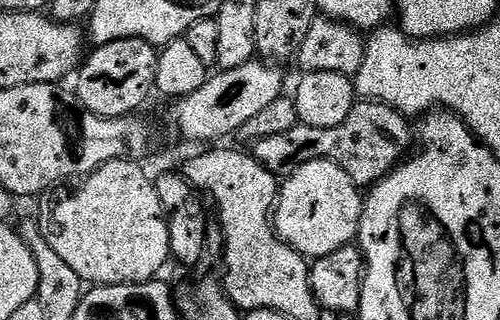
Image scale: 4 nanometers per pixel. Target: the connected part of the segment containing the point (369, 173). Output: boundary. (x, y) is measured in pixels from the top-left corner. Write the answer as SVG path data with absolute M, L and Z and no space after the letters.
M356 102L353 110L349 110L349 118L345 118L341 126L322 128L299 123L293 126L293 130L285 130L285 134L273 134L273 138L261 138L254 141L253 155L257 162L261 162L261 166L265 166L265 170L269 170L274 176L280 178L292 176L298 168L305 166L305 162L328 160L341 166L341 170L349 174L349 178L359 189L367 190L372 184L377 184L383 177L388 176L394 168L398 168L404 157L412 151L413 128L412 125L410 128L407 124L410 124L408 117L389 106L374 102Z

